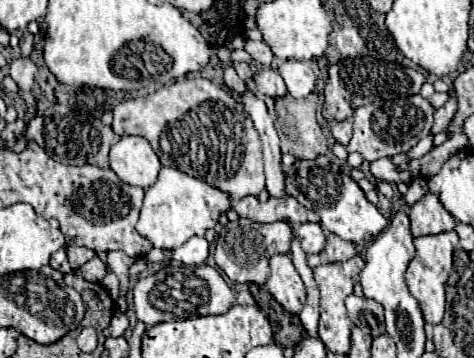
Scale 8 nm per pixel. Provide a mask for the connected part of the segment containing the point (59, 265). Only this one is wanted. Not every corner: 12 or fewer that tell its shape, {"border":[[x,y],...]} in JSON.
{"border":[[57,250],[51,256],[51,268],[67,274],[71,272],[67,250]]}

